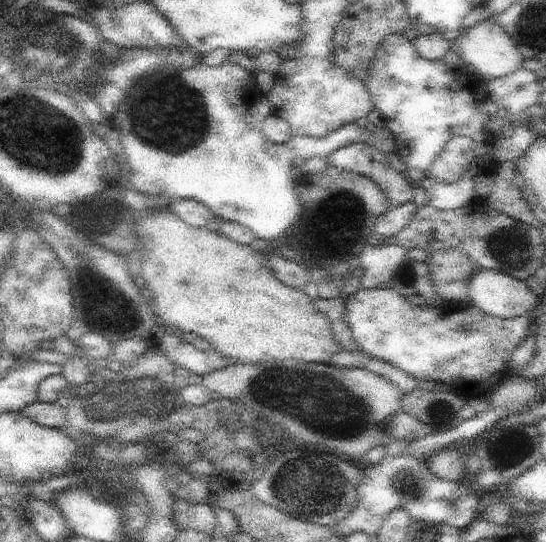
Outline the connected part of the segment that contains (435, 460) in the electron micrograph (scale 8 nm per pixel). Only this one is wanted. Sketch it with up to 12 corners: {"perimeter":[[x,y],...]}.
{"perimeter":[[445,446],[431,456],[431,473],[458,482],[467,472],[467,451]]}

